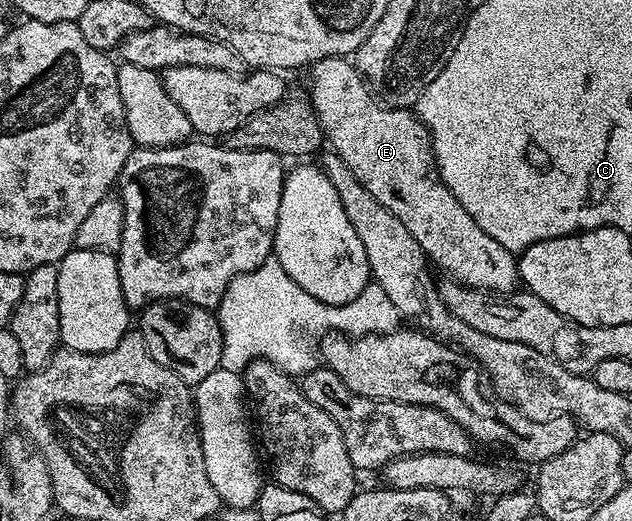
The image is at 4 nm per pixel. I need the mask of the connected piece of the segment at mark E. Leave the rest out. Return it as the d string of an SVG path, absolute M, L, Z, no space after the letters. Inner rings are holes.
M326 57L310 66L311 73L311 93L309 100L317 119L323 128L323 135L326 144L340 157L357 175L357 183L381 203L381 207L386 207L405 223L409 235L417 239L421 251L425 254L440 274L446 275L450 280L459 281L463 285L468 285L470 289L486 289L496 295L510 293L520 284L519 262L516 254L510 253L497 239L490 235L485 235L481 227L457 203L457 199L447 184L441 180L435 167L435 159L429 144L429 138L423 122L411 109L393 109L389 105L380 103L367 88L367 82L359 70L347 57Z

